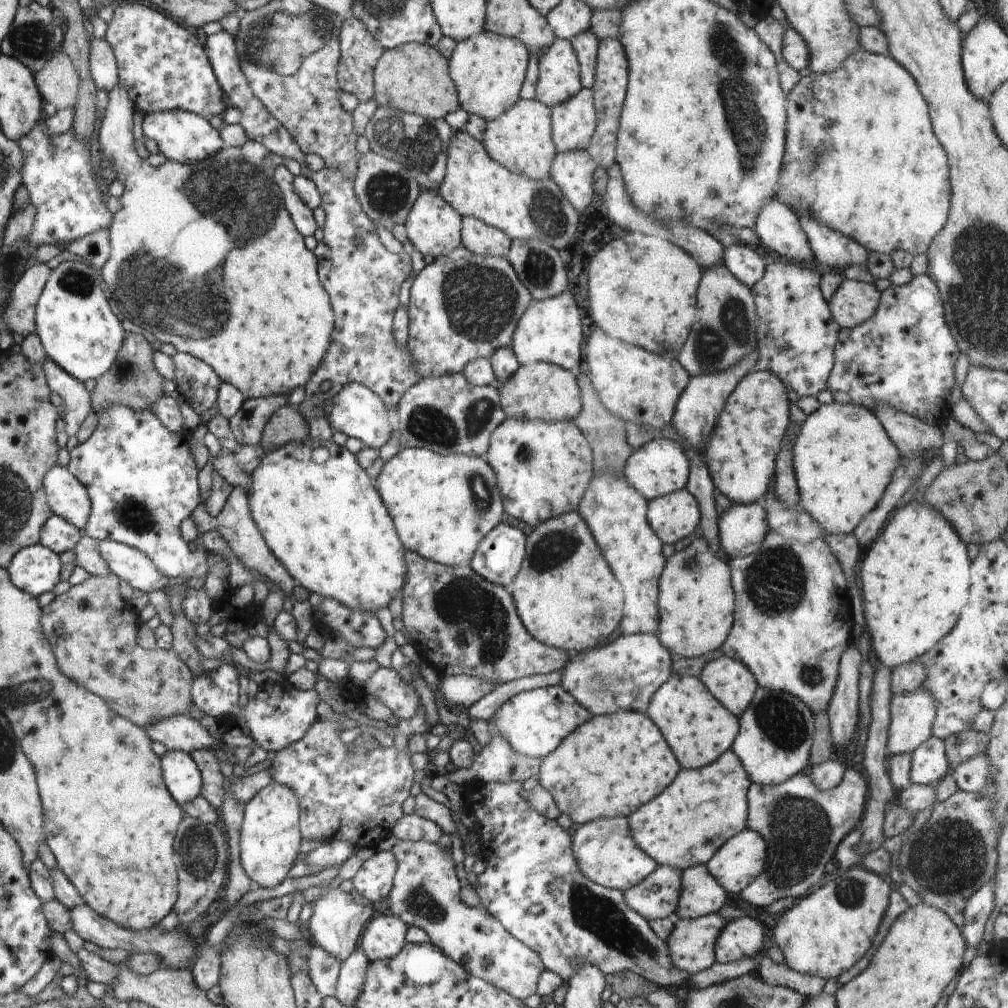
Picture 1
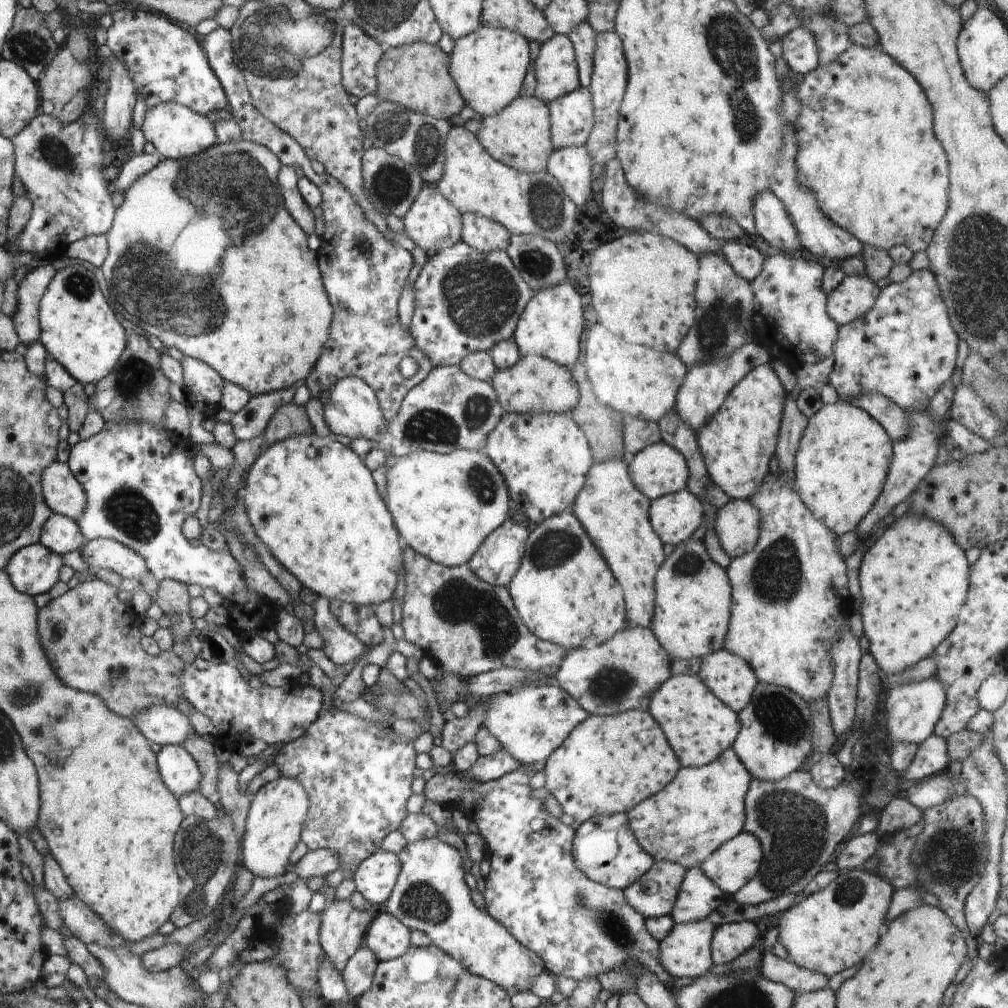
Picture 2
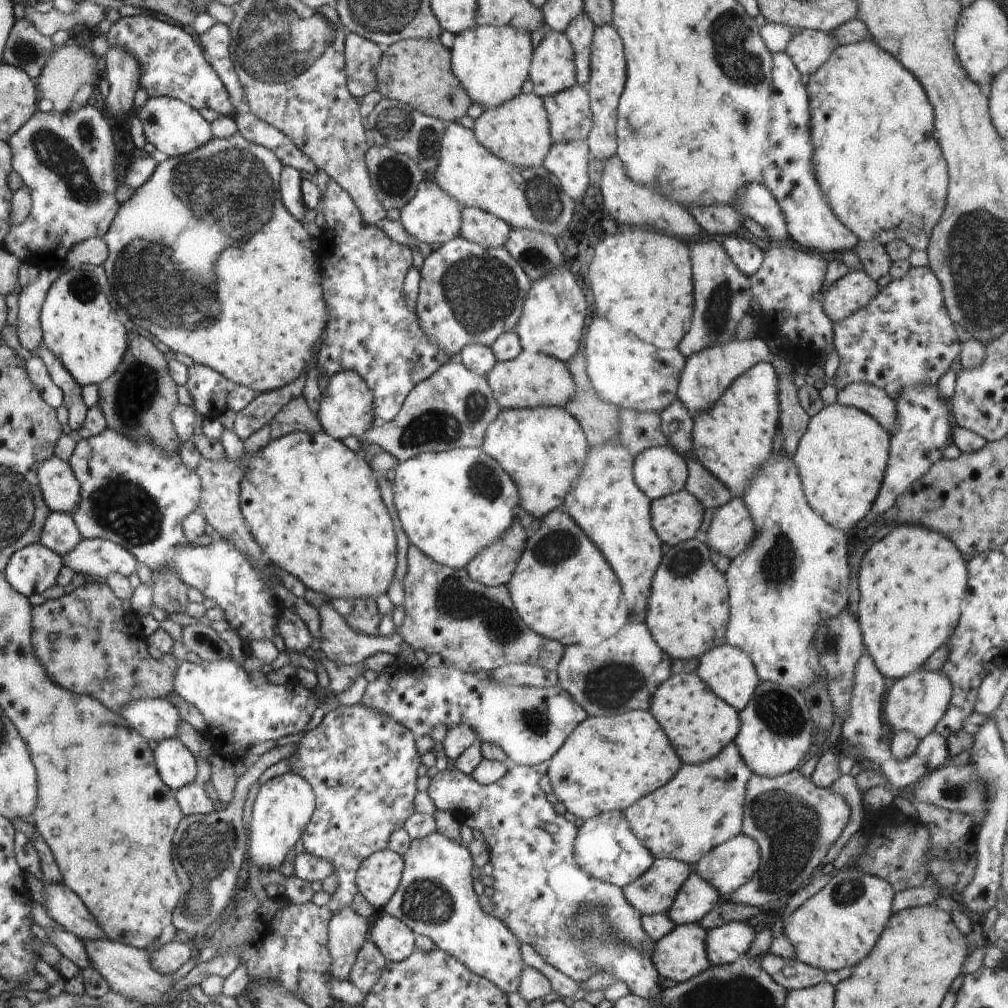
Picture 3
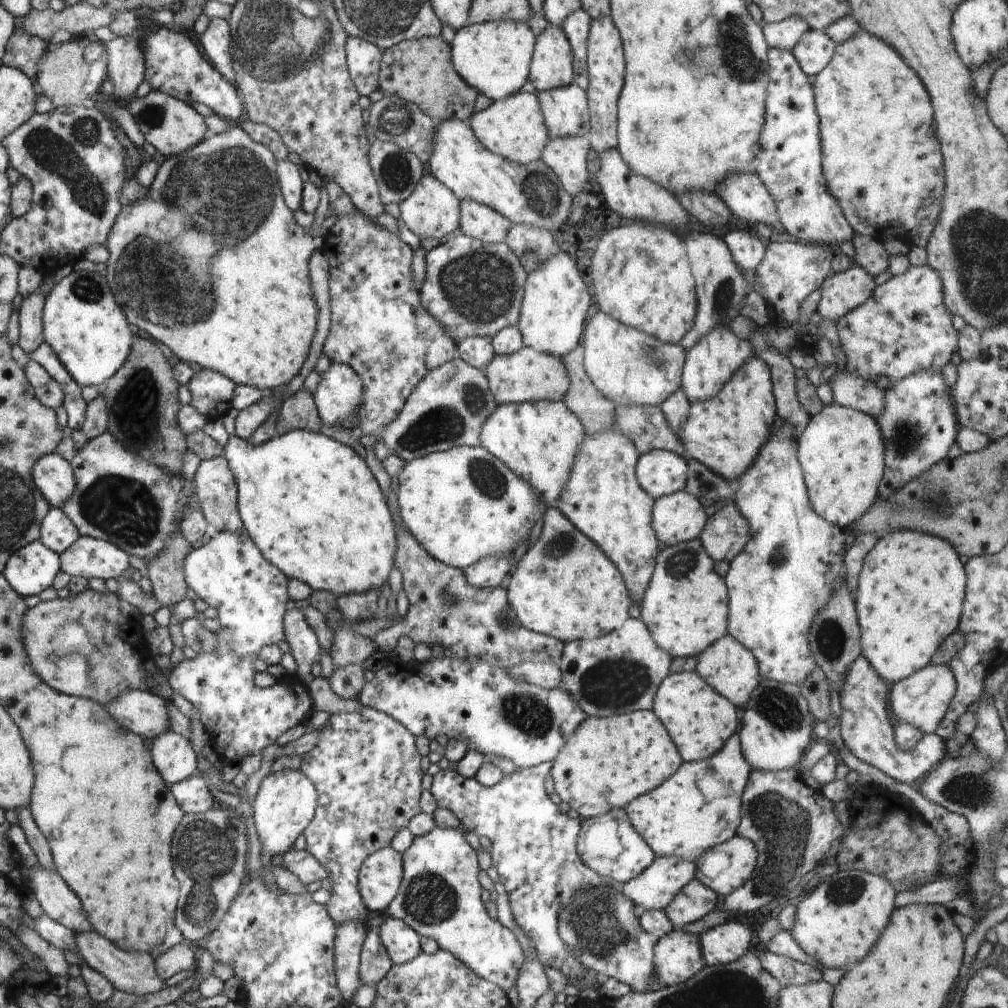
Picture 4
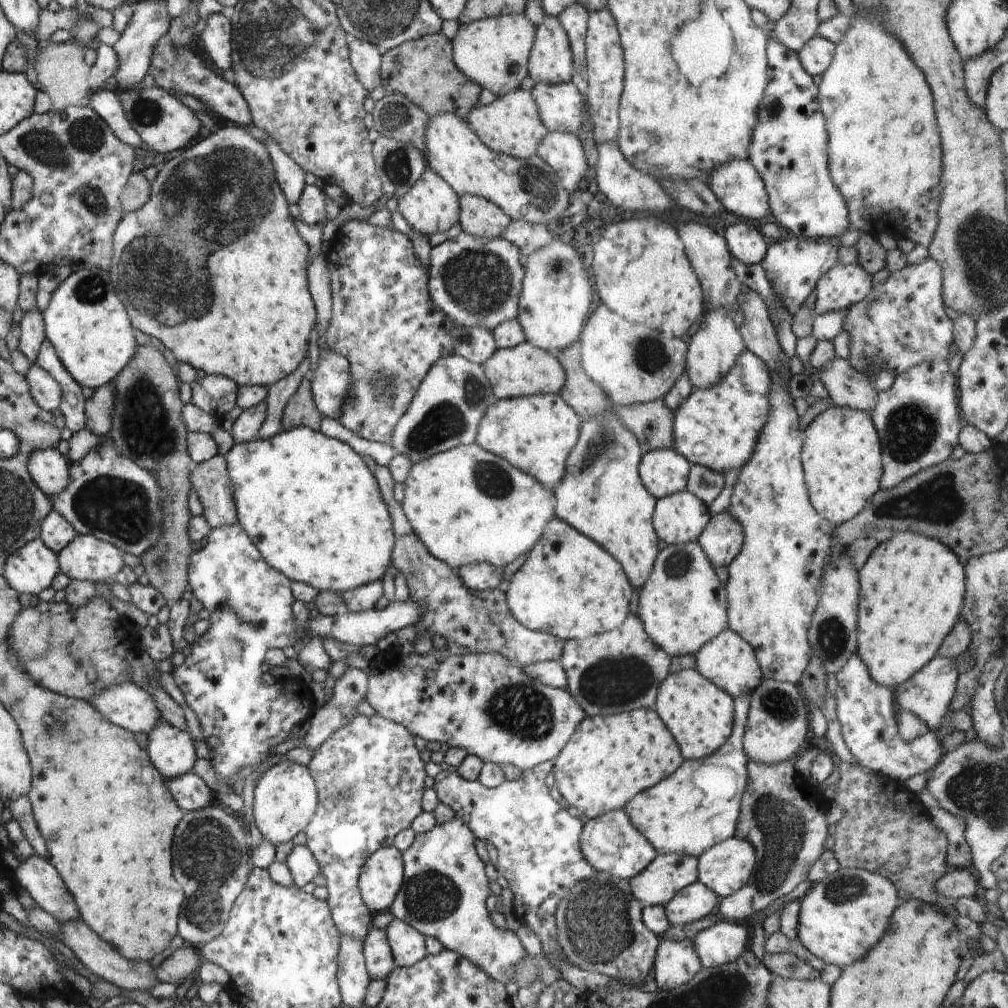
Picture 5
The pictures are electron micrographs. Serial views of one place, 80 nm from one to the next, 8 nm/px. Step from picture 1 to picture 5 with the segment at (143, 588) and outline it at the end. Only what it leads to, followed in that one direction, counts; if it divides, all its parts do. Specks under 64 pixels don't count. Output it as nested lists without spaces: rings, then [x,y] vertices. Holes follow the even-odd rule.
[[[77,535],[72,542],[60,550],[58,556],[60,571],[71,580],[100,583],[106,578],[115,578],[125,566],[118,548],[91,535]]]

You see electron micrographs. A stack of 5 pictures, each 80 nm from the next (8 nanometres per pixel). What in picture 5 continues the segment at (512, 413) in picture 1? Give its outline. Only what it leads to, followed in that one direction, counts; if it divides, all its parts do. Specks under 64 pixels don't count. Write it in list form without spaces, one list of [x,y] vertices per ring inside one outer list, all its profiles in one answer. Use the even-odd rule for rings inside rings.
[[[527,341],[513,348],[497,348],[482,366],[496,399],[538,394],[559,395],[566,381],[565,372],[555,353],[541,350]]]

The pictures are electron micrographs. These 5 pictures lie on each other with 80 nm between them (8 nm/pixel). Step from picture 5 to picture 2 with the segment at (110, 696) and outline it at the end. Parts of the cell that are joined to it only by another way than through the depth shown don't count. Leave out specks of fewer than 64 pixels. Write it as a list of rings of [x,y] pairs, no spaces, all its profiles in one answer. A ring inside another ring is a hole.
[[[157,706],[144,711],[133,722],[151,742],[160,746],[178,745],[198,734],[188,717],[176,707]]]

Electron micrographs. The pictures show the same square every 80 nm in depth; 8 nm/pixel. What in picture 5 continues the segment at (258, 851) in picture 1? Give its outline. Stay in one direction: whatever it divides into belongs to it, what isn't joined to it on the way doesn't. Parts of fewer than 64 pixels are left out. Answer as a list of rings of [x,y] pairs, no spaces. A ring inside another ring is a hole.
[[[281,760],[264,772],[257,781],[258,783],[255,784],[256,788],[254,788],[254,820],[260,834],[276,847],[279,844],[292,841],[299,832],[303,832],[306,829],[317,810],[318,792],[310,770],[307,767],[300,766],[300,764],[296,764],[296,762]]]

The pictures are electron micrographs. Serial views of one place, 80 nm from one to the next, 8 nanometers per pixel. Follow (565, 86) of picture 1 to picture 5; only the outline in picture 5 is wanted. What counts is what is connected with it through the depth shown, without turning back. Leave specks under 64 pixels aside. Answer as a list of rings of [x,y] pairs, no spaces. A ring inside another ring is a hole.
[[[544,14],[542,22],[535,27],[534,45],[528,58],[528,75],[534,80],[534,83],[559,84],[560,82],[571,82],[570,78],[573,73],[573,55],[568,36],[557,17]]]

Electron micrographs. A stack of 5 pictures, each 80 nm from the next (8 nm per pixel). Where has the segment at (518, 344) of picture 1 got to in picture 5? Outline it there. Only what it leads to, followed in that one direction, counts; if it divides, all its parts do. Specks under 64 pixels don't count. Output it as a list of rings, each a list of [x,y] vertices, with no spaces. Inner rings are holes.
[[[550,240],[548,246],[538,248],[526,258],[524,264],[524,277],[522,280],[520,297],[518,298],[517,320],[524,330],[526,341],[534,344],[541,350],[556,353],[568,346],[579,342],[580,332],[586,323],[586,318],[590,317],[590,305],[594,296],[594,284],[592,278],[586,274],[584,262],[580,260],[580,254],[570,246],[564,244],[562,240]]]

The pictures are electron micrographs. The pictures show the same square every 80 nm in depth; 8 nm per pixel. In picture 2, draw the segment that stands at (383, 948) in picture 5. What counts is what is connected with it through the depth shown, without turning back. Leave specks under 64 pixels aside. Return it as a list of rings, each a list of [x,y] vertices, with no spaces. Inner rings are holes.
[[[365,944],[348,959],[341,977],[345,989],[351,995],[352,1004],[369,989],[377,964],[376,955]]]

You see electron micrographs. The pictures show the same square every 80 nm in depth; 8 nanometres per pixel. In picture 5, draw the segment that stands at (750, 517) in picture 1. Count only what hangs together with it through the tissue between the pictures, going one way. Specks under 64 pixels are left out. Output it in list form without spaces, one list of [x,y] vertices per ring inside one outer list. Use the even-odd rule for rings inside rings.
[[[728,511],[712,515],[698,544],[708,562],[716,567],[728,567],[742,549],[744,534],[742,526]]]

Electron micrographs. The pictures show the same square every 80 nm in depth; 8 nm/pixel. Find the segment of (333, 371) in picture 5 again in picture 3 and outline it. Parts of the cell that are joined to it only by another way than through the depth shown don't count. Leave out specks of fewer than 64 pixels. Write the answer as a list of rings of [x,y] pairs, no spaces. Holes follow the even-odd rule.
[[[338,370],[330,378],[326,392],[322,394],[317,412],[324,432],[332,438],[344,440],[346,436],[356,436],[360,440],[364,433],[374,428],[376,424],[374,397],[366,382],[354,371]]]

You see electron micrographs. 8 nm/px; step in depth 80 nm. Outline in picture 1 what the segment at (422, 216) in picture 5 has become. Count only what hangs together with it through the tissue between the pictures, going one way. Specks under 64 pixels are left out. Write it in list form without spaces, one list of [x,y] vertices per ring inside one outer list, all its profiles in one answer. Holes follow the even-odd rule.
[[[421,191],[405,222],[407,237],[415,250],[434,258],[450,254],[461,246],[462,217],[439,195],[439,191]]]

